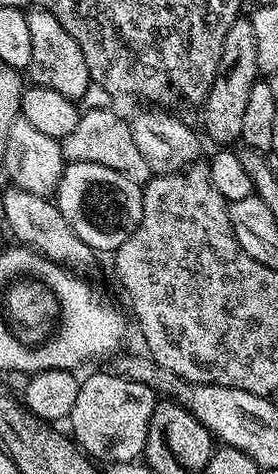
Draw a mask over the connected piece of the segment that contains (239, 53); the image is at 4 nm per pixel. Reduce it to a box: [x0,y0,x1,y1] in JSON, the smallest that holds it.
[200,18,260,146]

